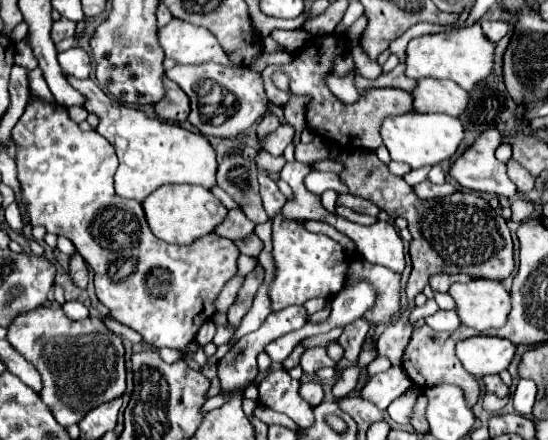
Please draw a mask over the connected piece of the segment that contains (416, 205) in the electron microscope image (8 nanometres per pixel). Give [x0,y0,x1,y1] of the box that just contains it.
[339,150,515,364]

